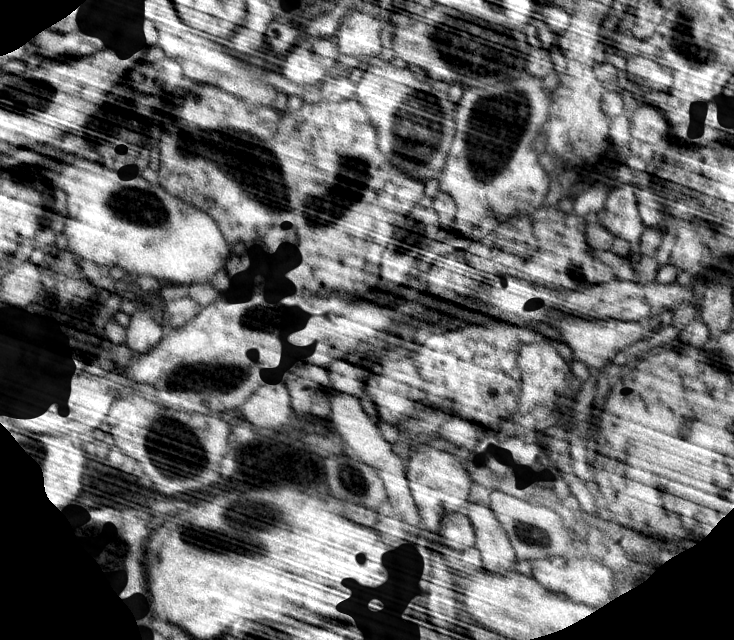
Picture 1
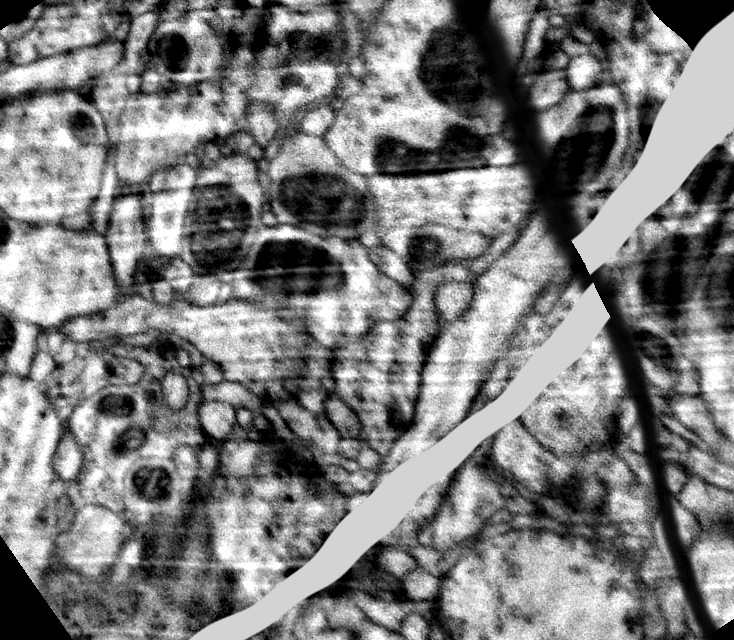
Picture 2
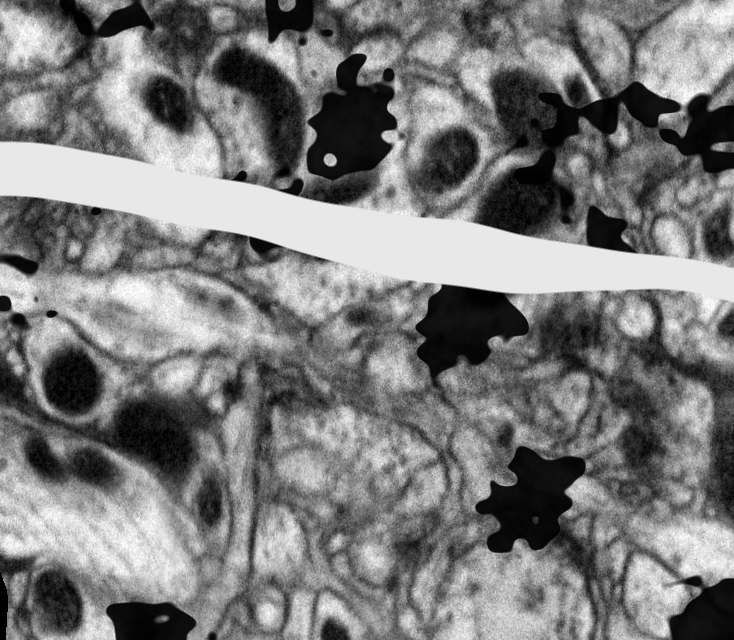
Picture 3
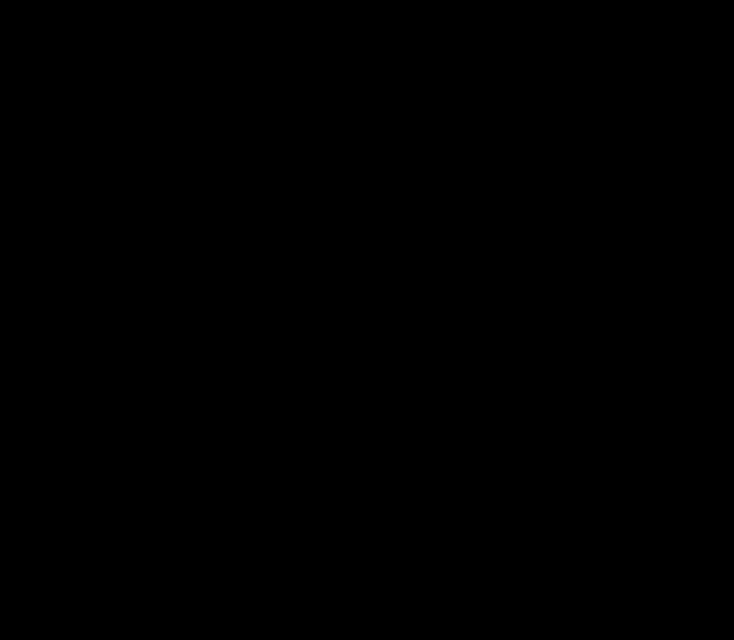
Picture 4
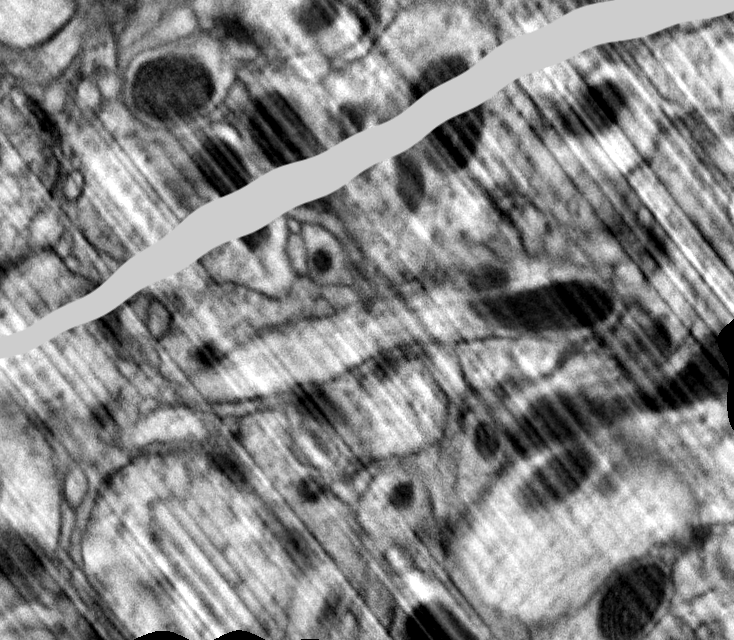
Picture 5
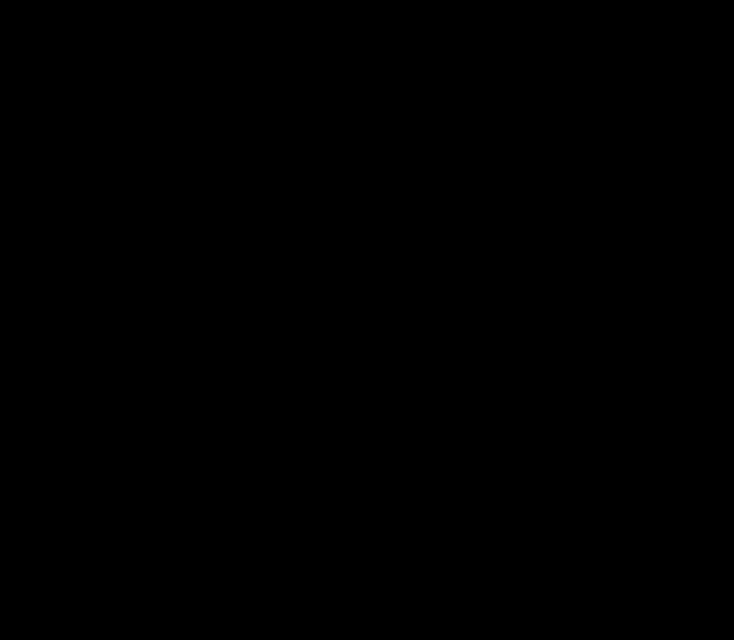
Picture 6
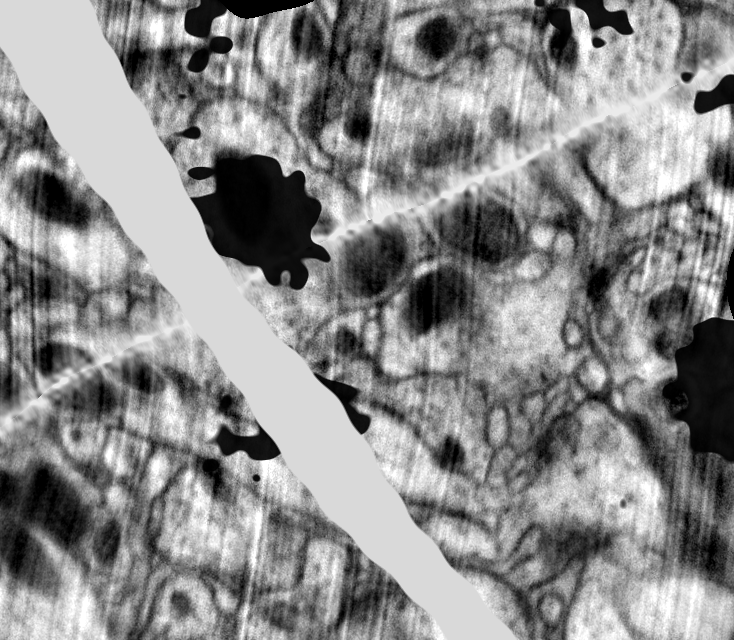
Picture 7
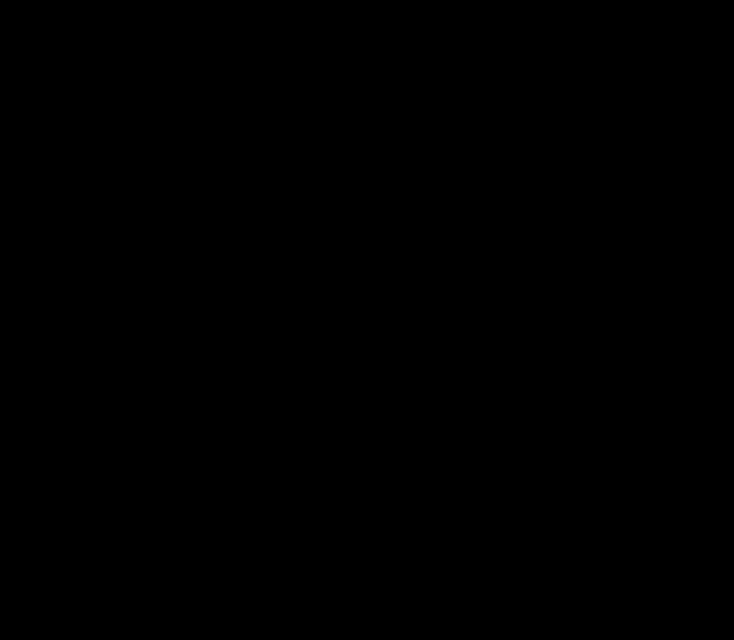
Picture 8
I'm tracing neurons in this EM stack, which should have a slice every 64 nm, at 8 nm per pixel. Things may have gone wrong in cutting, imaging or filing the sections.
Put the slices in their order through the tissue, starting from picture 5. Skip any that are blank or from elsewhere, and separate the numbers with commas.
5, 7, 2, 1, 3

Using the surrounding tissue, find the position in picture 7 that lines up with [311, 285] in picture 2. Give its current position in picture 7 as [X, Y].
[444, 318]

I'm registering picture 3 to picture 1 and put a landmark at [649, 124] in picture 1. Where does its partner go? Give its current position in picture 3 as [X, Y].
[640, 320]

